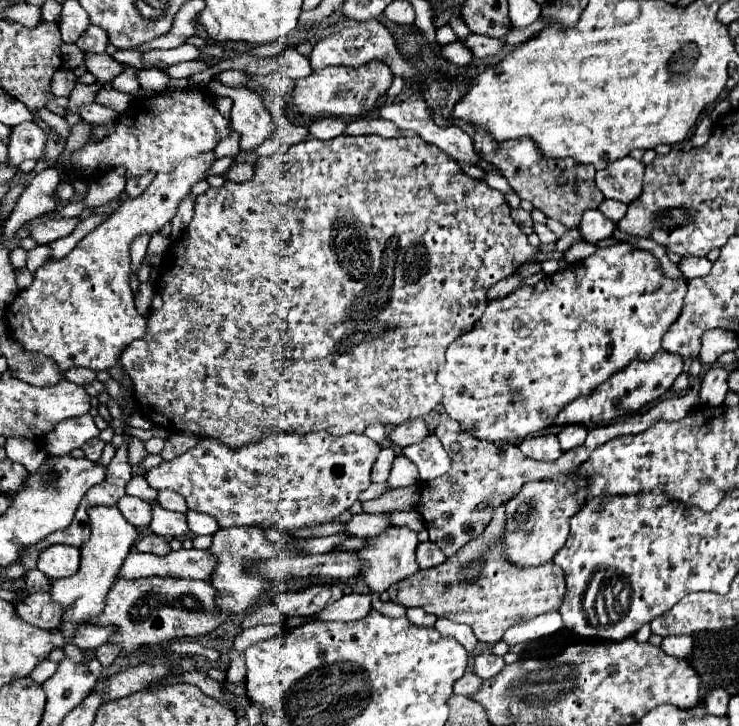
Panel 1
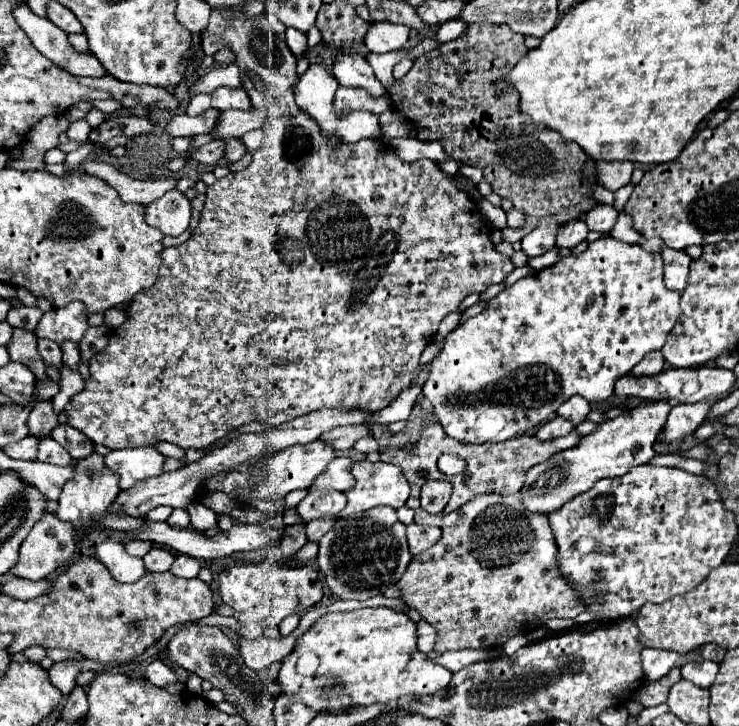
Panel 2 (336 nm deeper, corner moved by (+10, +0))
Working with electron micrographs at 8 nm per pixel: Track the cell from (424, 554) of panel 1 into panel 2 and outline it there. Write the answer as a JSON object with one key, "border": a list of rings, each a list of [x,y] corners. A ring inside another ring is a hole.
{"border":[[[410,524],[408,526],[408,546],[410,546],[410,554],[412,556],[426,552],[438,540],[440,540],[440,528],[418,526],[418,524]]]}

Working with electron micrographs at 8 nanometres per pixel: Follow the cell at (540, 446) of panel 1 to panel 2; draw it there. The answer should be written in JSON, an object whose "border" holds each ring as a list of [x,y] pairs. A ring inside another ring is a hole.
{"border":[[[556,416],[554,420],[548,420],[546,424],[542,424],[534,436],[536,436],[538,440],[546,442],[546,440],[554,440],[554,438],[558,438],[558,436],[566,436],[572,428],[574,428],[572,422],[568,422],[566,418]]]}

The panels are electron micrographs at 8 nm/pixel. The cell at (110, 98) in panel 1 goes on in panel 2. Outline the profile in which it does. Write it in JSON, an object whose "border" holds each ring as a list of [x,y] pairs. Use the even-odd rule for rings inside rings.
{"border":[[[86,118],[74,120],[74,122],[70,124],[70,128],[66,130],[66,134],[68,134],[70,140],[86,140],[88,134],[90,134],[90,124],[88,124],[88,120],[86,120]]]}

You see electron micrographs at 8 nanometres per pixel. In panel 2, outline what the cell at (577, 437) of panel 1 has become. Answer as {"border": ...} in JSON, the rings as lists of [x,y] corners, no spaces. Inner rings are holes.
{"border":[[[572,396],[572,398],[570,398],[568,402],[564,402],[556,412],[558,412],[558,416],[562,416],[562,418],[570,418],[570,422],[572,422],[574,426],[578,426],[580,422],[586,420],[586,416],[588,416],[588,412],[590,412],[590,404],[584,402],[582,396]]]}

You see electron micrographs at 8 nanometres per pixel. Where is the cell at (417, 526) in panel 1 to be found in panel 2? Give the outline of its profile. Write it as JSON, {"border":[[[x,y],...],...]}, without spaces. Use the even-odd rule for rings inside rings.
{"border":[[[362,460],[352,464],[352,476],[356,478],[356,484],[346,490],[348,506],[338,514],[340,518],[348,518],[374,506],[400,508],[408,500],[410,486],[398,466]]]}

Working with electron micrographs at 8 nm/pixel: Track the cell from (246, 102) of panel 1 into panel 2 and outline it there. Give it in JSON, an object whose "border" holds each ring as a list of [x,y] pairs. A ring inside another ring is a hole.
{"border":[[[220,88],[212,94],[212,108],[216,110],[250,110],[250,98],[242,88]]]}

